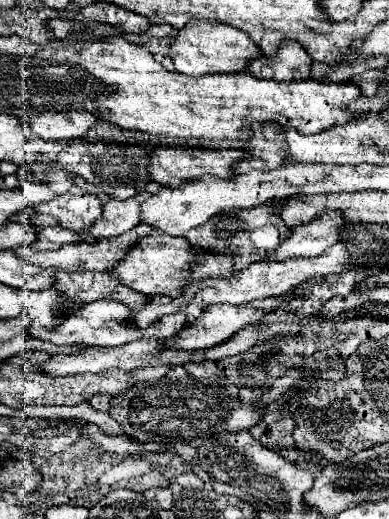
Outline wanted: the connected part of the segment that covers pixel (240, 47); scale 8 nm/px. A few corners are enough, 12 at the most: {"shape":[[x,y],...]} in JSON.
{"shape":[[194,20],[168,56],[180,74],[246,72],[262,52],[238,28]]}

